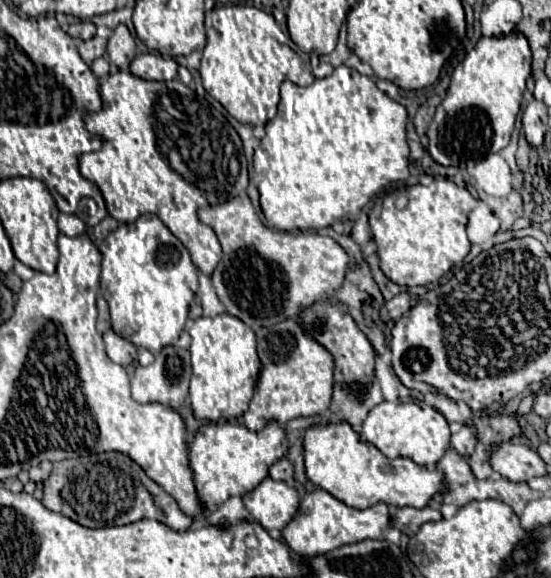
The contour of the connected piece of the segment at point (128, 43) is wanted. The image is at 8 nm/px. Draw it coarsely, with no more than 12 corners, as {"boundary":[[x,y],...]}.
{"boundary":[[126,24],[108,40],[110,64],[126,72],[136,44]]}

